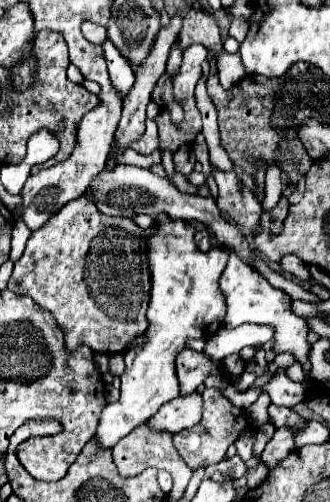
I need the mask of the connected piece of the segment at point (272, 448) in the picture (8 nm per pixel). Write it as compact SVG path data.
M278 428L274 432L272 440L266 444L266 448L262 452L262 460L264 460L266 468L268 468L268 472L272 472L294 448L296 446L294 446L292 434L288 430L284 430L284 428Z

